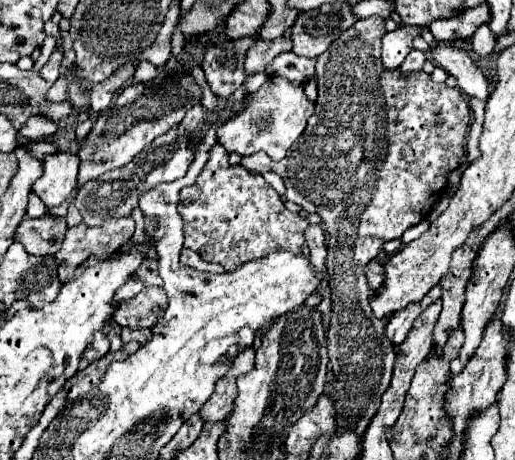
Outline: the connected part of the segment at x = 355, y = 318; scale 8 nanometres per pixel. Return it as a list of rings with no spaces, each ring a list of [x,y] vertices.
[[[371,16],[367,20],[357,20],[349,30],[345,30],[337,40],[331,42],[327,52],[317,58],[317,86],[319,98],[315,102],[315,114],[303,136],[287,150],[281,162],[273,162],[267,154],[243,156],[241,164],[253,172],[277,172],[285,186],[285,198],[299,204],[311,214],[323,218],[323,228],[327,232],[327,274],[329,290],[333,300],[331,326],[327,330],[331,370],[335,374],[333,406],[337,426],[357,426],[357,434],[363,436],[371,418],[379,408],[379,400],[391,382],[391,372],[395,364],[393,344],[385,338],[387,320],[375,318],[369,308],[369,288],[363,268],[371,258],[375,258],[387,240],[401,238],[401,234],[425,220],[439,200],[441,192],[447,188],[449,172],[457,170],[465,156],[465,136],[469,128],[469,104],[467,96],[459,88],[449,88],[447,84],[437,84],[429,74],[413,72],[403,74],[397,70],[385,70],[381,62],[381,38],[385,20]]]

